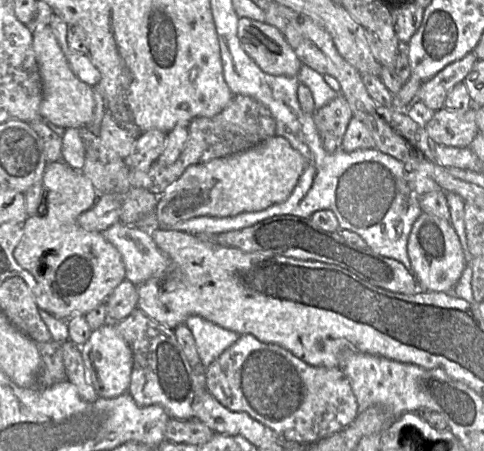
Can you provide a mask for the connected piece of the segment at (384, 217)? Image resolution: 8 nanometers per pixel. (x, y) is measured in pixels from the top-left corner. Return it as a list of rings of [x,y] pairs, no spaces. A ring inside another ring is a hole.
[[[234,28],[234,37],[230,35],[230,40],[228,40],[229,46],[225,46],[224,36],[218,38],[218,42],[220,46],[223,75],[230,91],[233,95],[246,95],[264,104],[270,110],[276,121],[275,136],[282,136],[287,139],[291,146],[305,158],[307,165],[293,192],[282,203],[274,204],[261,211],[242,212],[231,217],[195,217],[179,222],[170,227],[169,230],[184,231],[184,228],[197,226],[198,235],[213,236],[219,233],[247,228],[260,221],[278,215],[292,215],[309,219],[314,212],[329,210],[336,216],[340,229],[346,229],[358,234],[365,241],[367,247],[374,253],[399,261],[414,275],[407,254],[408,237],[414,222],[423,212],[420,207],[420,198],[427,193],[442,190],[441,187],[431,178],[421,172],[413,170],[399,160],[382,153],[376,148],[360,149],[350,153],[338,149],[334,153],[327,153],[322,146],[320,133],[316,128],[313,114],[302,110],[297,97],[298,85],[305,84],[310,89],[313,96],[314,108],[318,110],[338,96],[339,93],[334,91],[326,83],[323,75],[305,64],[302,64],[298,75],[293,77],[284,75],[274,76],[265,73],[242,48],[238,39],[237,28]]]

